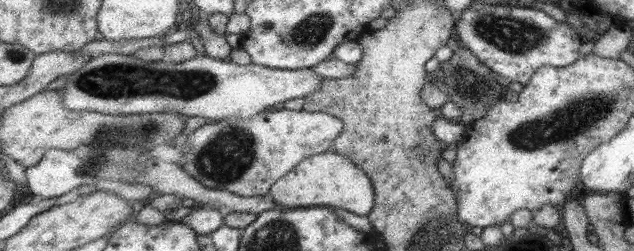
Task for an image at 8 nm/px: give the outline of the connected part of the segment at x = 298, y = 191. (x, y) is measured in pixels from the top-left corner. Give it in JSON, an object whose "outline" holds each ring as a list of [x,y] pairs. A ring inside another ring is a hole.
{"outline":[[[328,151],[301,159],[288,174],[284,174],[271,186],[266,197],[276,205],[290,209],[296,207],[340,207],[354,215],[368,215],[373,209],[374,191],[371,180],[346,156]]]}

